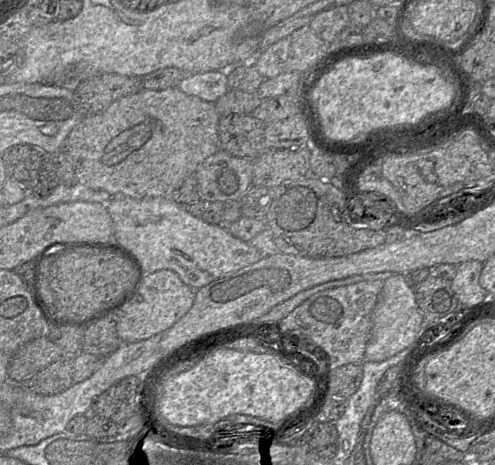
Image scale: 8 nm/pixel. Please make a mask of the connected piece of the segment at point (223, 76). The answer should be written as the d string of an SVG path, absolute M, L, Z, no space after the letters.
M227 71L185 74L177 88L187 95L215 103L229 90Z

